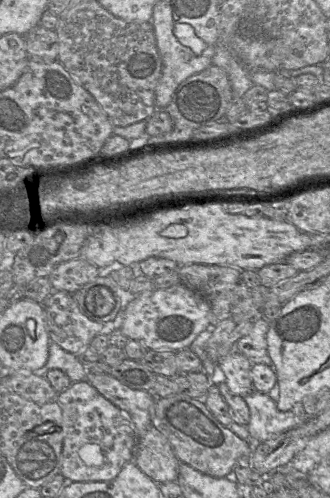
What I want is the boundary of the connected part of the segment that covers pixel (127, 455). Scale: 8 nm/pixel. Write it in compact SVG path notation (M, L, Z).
M88 381L73 382L58 394L65 437L61 456L61 474L66 482L108 481L123 466L134 461L137 435L125 412L103 397Z

